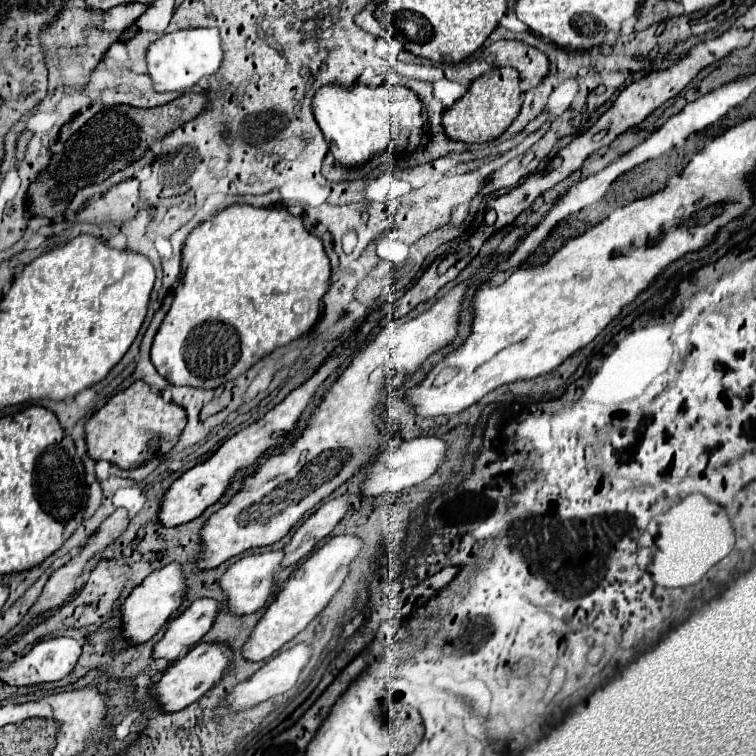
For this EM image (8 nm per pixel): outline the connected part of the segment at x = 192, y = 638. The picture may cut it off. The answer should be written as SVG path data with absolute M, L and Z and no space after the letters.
M202 598L192 602L178 618L174 618L164 638L154 646L154 658L164 658L168 662L178 660L184 646L194 646L212 628L218 614L218 602L214 598Z

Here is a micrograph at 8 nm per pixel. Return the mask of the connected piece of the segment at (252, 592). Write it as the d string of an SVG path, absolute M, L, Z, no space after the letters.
M266 550L260 554L244 556L238 562L234 562L234 566L230 566L230 570L226 570L220 586L226 592L232 614L236 614L236 616L252 614L268 602L268 598L276 592L276 574L280 572L282 560L284 560L284 550Z

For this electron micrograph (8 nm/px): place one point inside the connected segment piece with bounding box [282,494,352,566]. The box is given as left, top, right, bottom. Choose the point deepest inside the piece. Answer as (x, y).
(321, 523)

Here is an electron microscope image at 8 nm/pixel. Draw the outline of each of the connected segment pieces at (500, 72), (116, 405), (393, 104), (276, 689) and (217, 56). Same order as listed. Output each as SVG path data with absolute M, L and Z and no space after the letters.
M494 68L472 82L466 96L442 114L442 126L448 138L464 144L484 144L496 140L518 116L522 106L520 76L512 68Z
M134 382L130 388L112 396L88 422L86 444L92 460L106 460L122 470L132 470L152 458L168 454L186 426L186 412L174 402L164 402L146 382Z
M354 84L350 88L324 86L314 96L314 116L316 122L330 144L334 158L346 166L362 166L374 156L392 152L394 156L410 156L420 148L426 134L426 124L422 118L422 100L416 92L404 86L382 84L378 88Z
M302 642L302 644L296 644L284 652L280 652L278 656L274 656L270 662L266 662L254 676L250 676L248 680L240 682L234 692L230 692L230 696L226 698L226 704L230 704L232 708L236 710L242 710L242 708L248 708L248 706L256 706L258 702L264 702L272 696L278 696L278 694L284 694L288 692L290 688L294 688L294 684L298 682L298 676L302 674L302 670L306 668L306 664L310 662L312 658L312 646Z
M186 28L164 34L154 44L150 44L146 60L148 74L158 92L184 92L198 84L202 78L208 78L218 72L224 58L222 38L218 28Z

